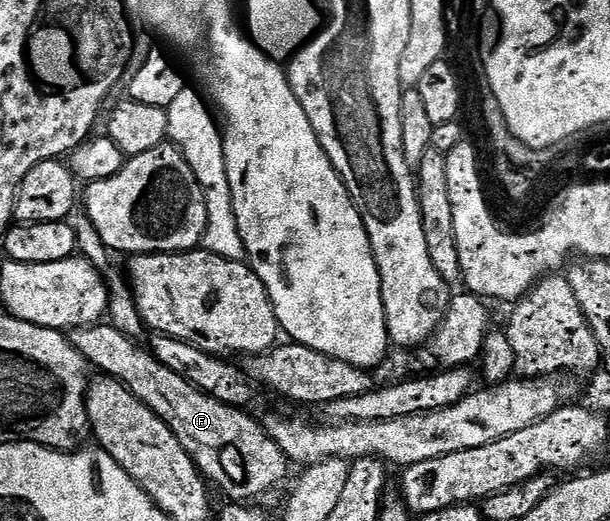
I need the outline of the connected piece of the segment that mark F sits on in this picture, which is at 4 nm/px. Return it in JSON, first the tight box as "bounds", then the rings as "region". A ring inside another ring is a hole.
{"bounds":[69,322,288,501],"region":[[[99,322],[88,324],[84,328],[75,328],[69,333],[69,338],[72,346],[76,346],[76,350],[80,350],[82,357],[93,369],[125,384],[126,389],[132,395],[140,398],[140,402],[144,402],[144,406],[148,406],[148,410],[152,410],[166,423],[168,430],[172,430],[172,434],[176,434],[176,442],[180,442],[180,446],[184,446],[184,450],[188,450],[188,454],[194,459],[195,466],[198,467],[198,471],[215,489],[218,487],[227,496],[225,498],[227,501],[257,501],[254,500],[257,496],[268,495],[285,478],[286,468],[288,469],[287,458],[280,450],[280,446],[276,446],[276,442],[272,442],[272,438],[259,421],[257,424],[246,413],[246,410],[231,408],[230,405],[212,398],[207,392],[202,392],[196,386],[192,386],[184,378],[180,378],[180,374],[176,374],[176,370],[168,370],[168,366],[161,364],[149,347],[125,336],[120,330],[114,329],[109,322]]]}

